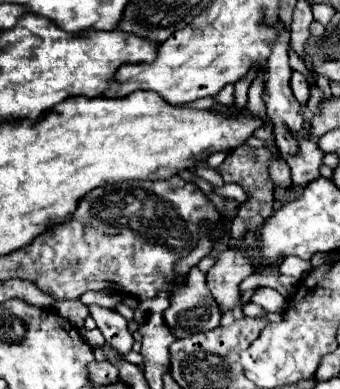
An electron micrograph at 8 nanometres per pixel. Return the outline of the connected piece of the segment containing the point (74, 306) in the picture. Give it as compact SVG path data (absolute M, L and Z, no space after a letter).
M56 300L56 304L52 304L52 308L60 316L70 320L76 328L82 328L84 326L84 318L88 316L88 308L80 300Z

